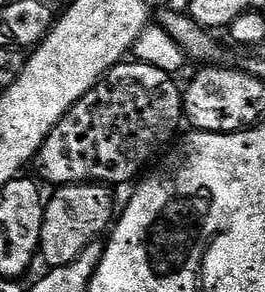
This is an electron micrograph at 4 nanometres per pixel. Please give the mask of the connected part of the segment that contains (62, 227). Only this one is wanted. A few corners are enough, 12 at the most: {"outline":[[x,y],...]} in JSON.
{"outline":[[66,183],[48,196],[40,258],[74,263],[110,230],[104,183]]}

